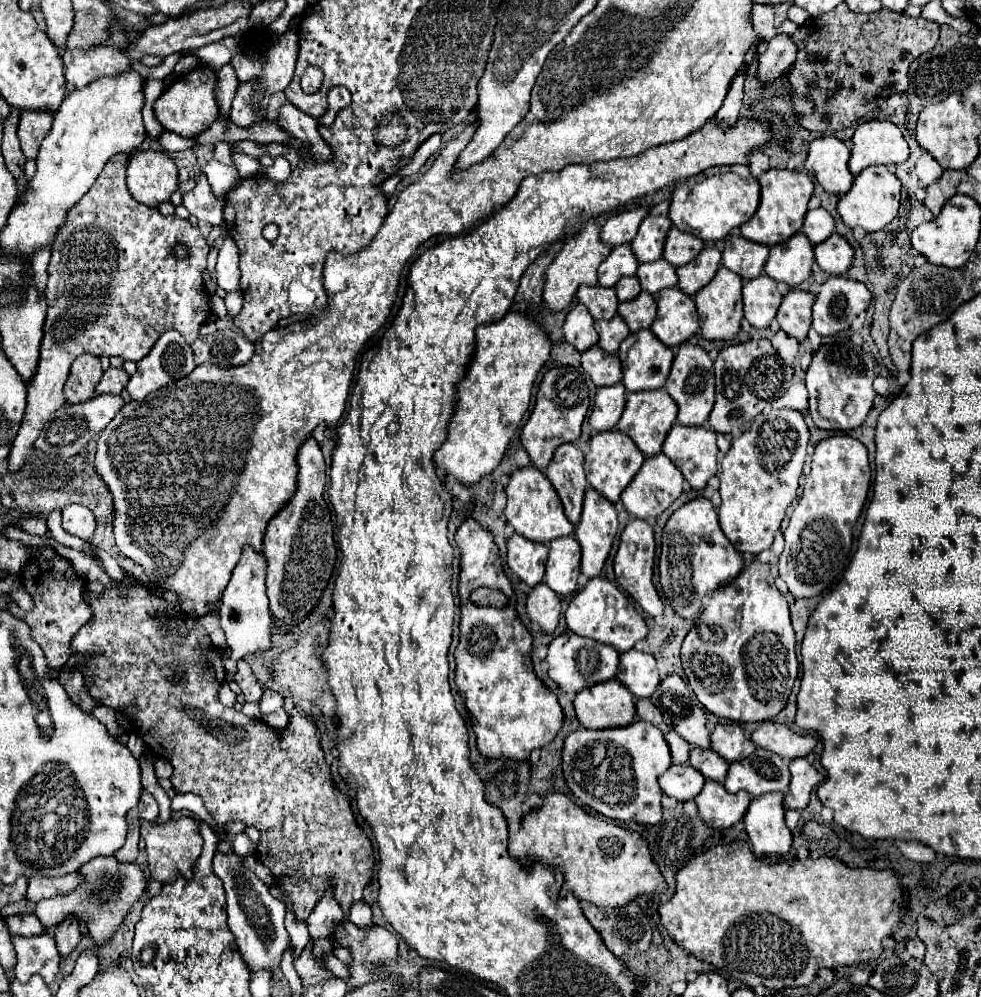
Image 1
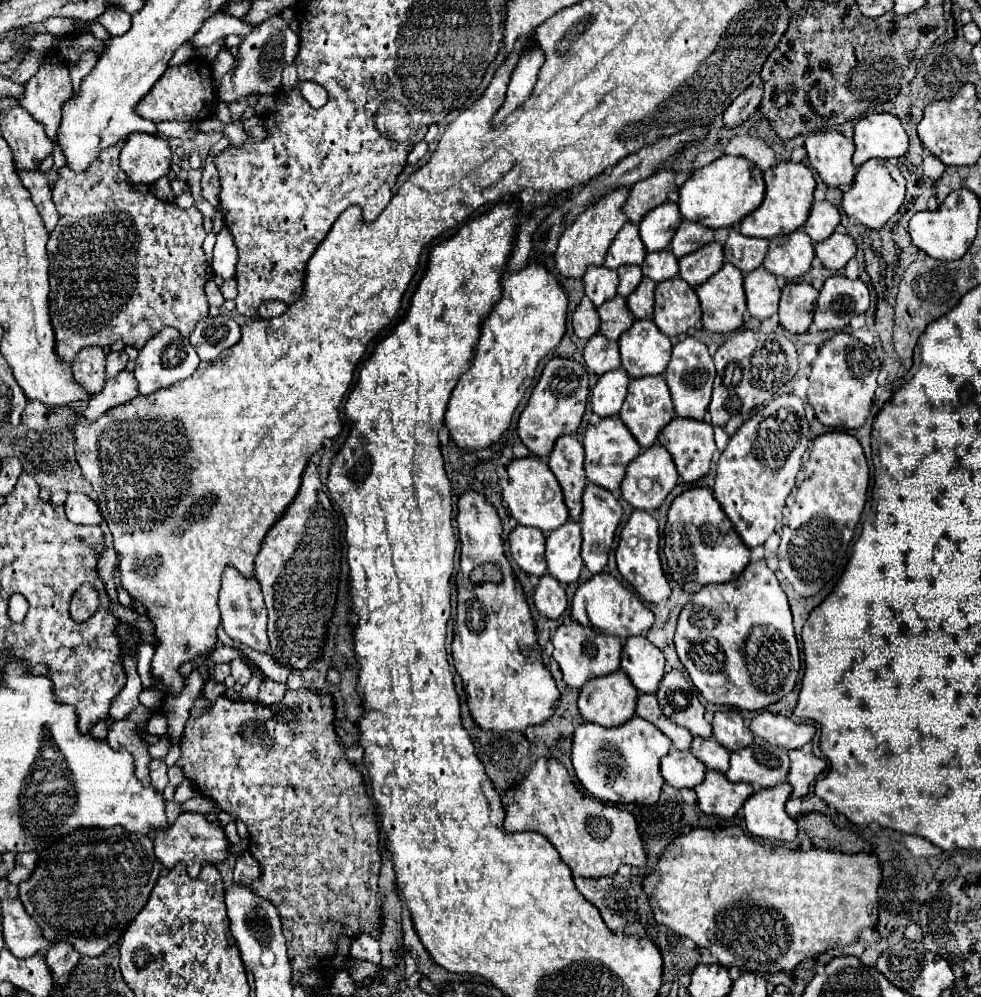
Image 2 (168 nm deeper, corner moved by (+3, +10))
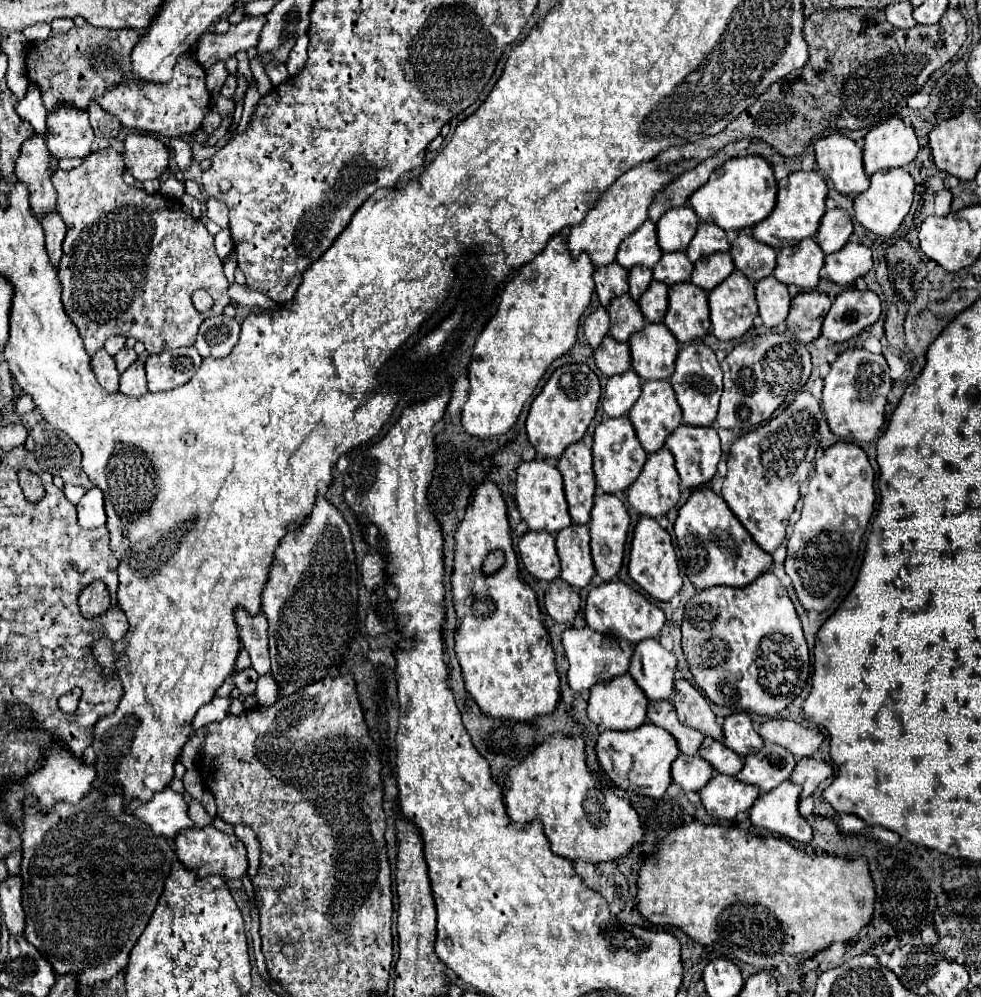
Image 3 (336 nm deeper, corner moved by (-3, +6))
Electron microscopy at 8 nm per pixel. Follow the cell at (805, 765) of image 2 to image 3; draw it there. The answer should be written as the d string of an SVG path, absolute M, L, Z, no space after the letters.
M815 757L801 759L791 773L791 781L803 787L801 797L809 797L829 777L833 777L833 765Z

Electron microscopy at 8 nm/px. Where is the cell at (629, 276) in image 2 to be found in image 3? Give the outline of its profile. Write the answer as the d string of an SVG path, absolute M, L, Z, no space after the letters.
M633 267L631 271L629 271L629 295L637 301L639 297L641 297L641 293L649 287L649 283L651 283L651 279L653 279L653 271L649 269L649 267Z

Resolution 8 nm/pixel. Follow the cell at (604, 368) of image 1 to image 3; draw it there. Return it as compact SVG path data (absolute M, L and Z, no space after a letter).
M607 335L601 345L595 349L595 363L601 373L607 377L621 375L629 371L631 357L629 357L629 345L615 341L611 335Z

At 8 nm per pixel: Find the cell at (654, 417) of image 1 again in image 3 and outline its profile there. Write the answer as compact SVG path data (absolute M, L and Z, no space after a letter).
M647 381L641 397L629 411L629 419L643 449L647 453L659 451L667 435L681 423L681 407L669 381Z

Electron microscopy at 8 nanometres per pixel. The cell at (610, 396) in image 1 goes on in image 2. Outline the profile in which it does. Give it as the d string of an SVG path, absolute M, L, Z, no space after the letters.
M623 369L603 373L597 385L593 387L593 395L591 395L593 413L597 413L599 417L617 415L627 397L627 385L629 385L629 377L627 373L623 373Z

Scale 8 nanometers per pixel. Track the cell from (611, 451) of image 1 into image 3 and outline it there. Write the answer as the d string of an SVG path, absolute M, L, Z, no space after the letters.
M627 417L605 419L597 425L593 435L593 469L597 475L597 487L603 493L625 491L635 481L635 477L639 477L645 459L647 453L645 449L641 449L641 443L635 437L635 429Z

